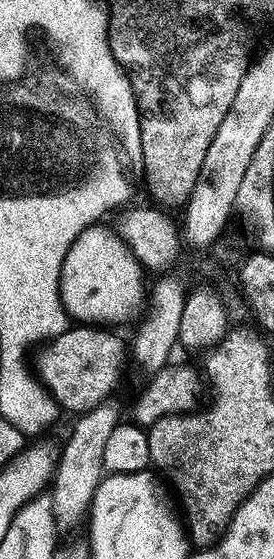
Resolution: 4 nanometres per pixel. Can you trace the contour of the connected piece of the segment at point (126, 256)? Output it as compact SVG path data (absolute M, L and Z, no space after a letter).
M105 224L84 228L81 236L73 240L61 268L59 291L68 319L79 324L94 324L100 328L119 328L122 322L134 323L144 309L145 270L118 233L112 227L110 230L101 225Z

